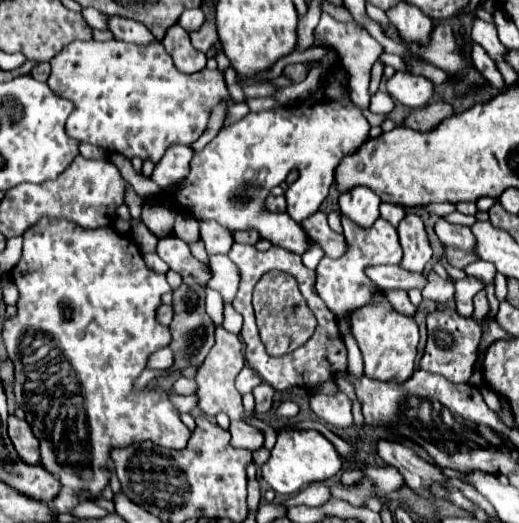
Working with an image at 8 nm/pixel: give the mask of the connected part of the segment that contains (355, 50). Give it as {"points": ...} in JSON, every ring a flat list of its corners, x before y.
{"points":[[331,18,325,20,323,24,319,24,313,30,313,36,315,36,315,40,313,40,313,46,311,48,321,46,325,42,332,44,334,47,342,48,343,66,350,74,349,90,351,90,351,100,359,108,367,110,369,108,369,98,371,98,371,94,369,94,369,72,371,72,371,66,377,62,379,54,383,52,381,44,375,38,371,38,369,32,363,30,363,28,359,28,357,24,341,24,341,22,335,22]]}

